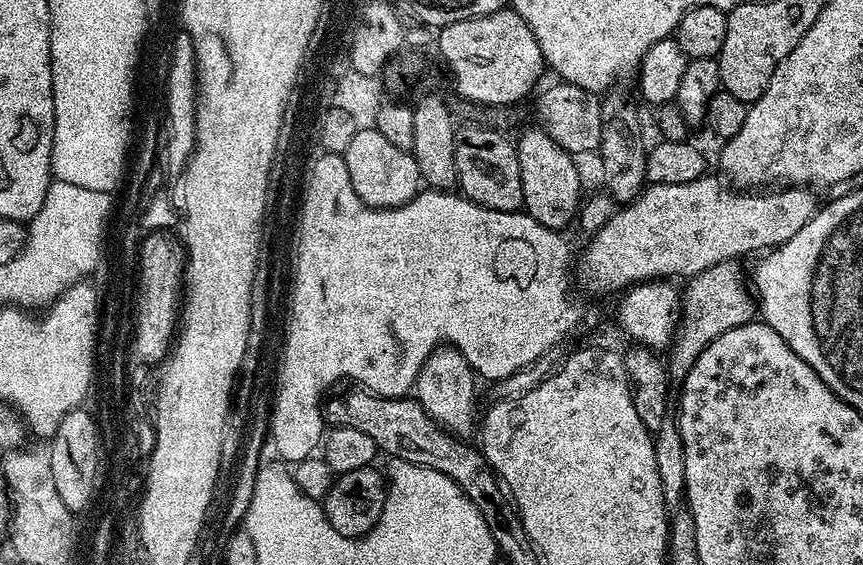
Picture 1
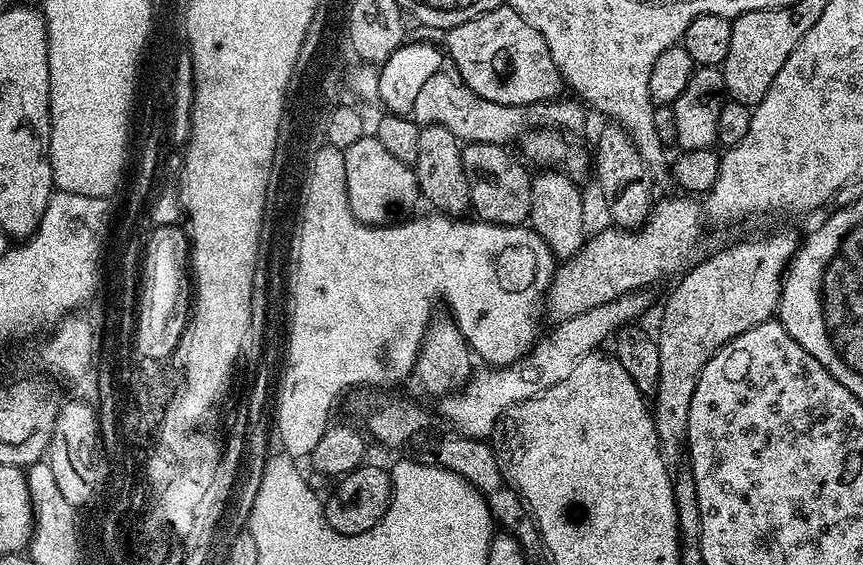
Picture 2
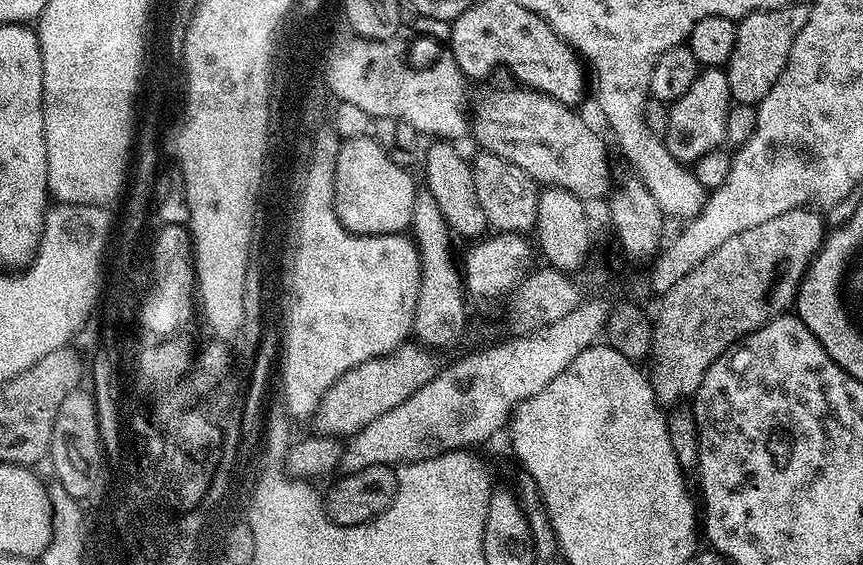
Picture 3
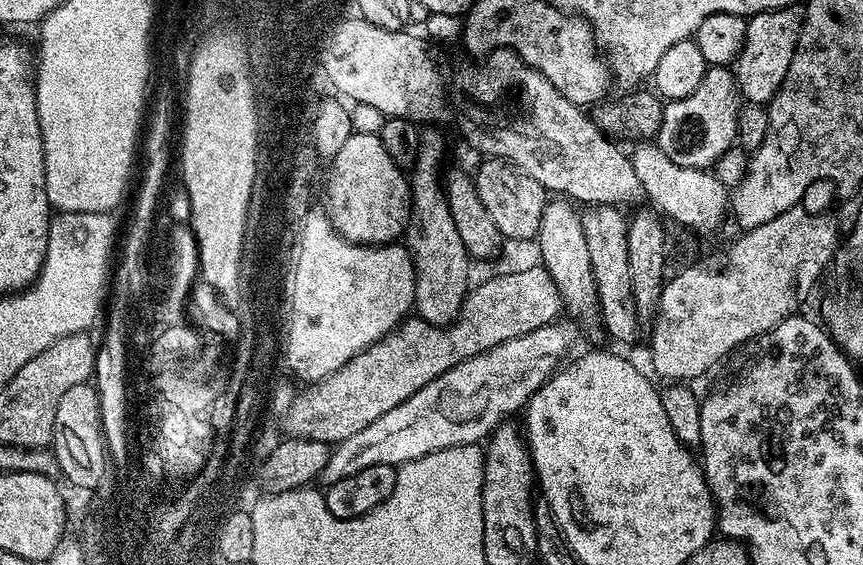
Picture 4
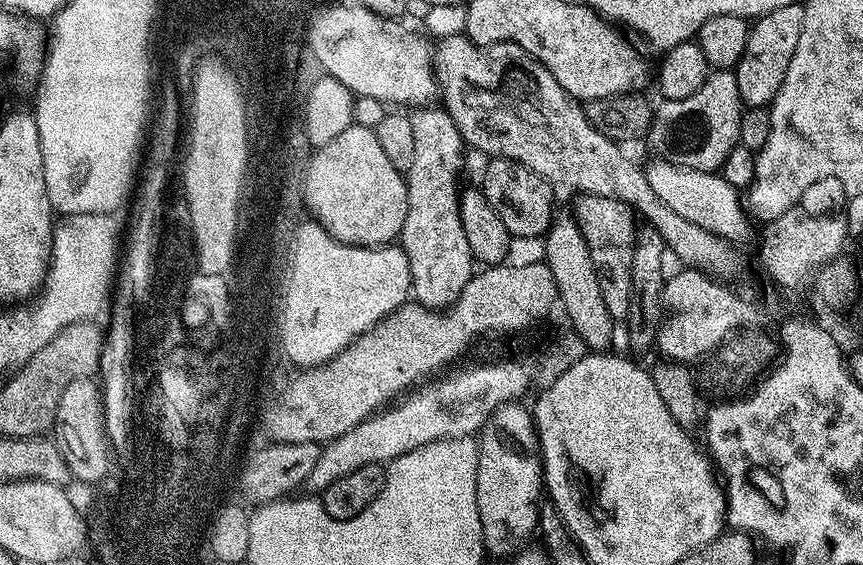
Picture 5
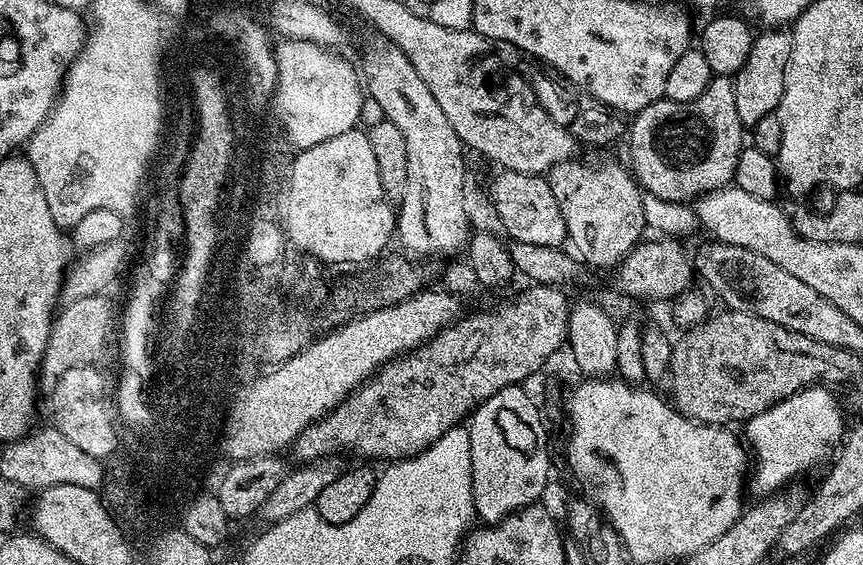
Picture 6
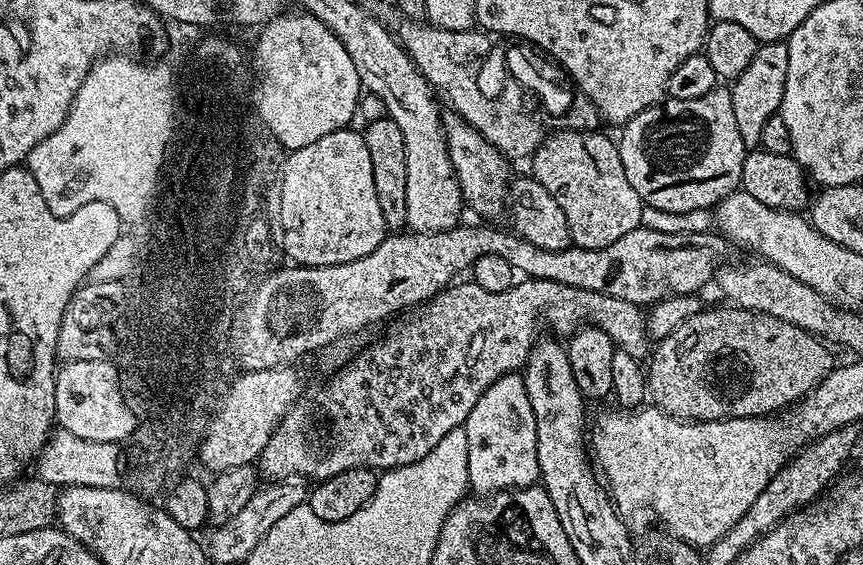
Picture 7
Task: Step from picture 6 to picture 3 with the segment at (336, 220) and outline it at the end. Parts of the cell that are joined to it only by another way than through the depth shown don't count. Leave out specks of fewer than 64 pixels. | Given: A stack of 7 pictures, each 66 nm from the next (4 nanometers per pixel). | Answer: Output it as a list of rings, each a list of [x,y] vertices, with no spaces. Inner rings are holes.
[[[371,135],[359,136],[353,140],[344,140],[339,145],[338,151],[335,153],[335,167],[334,167],[334,178],[333,178],[333,190],[336,192],[336,213],[338,218],[342,222],[342,226],[347,232],[355,232],[357,236],[395,236],[397,234],[404,234],[411,229],[412,226],[412,215],[414,214],[414,198],[418,191],[418,185],[412,181],[412,172],[409,169],[404,168],[398,162],[394,162],[394,158],[390,158],[387,147],[378,141],[372,140]]]

